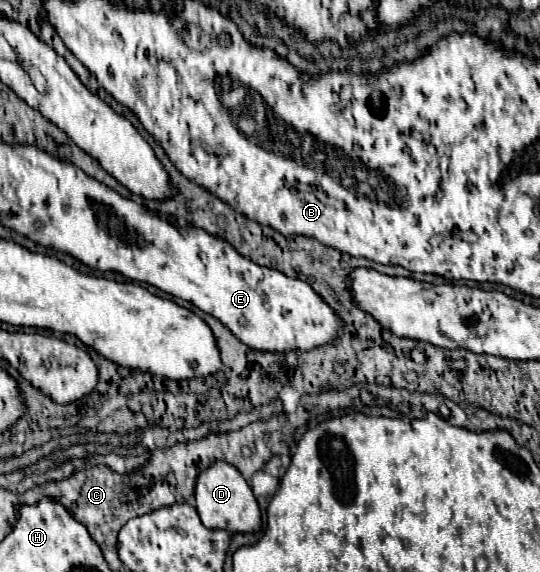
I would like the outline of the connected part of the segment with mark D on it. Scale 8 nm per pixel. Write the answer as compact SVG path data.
M215 461L209 469L197 475L195 499L197 499L197 513L205 527L225 529L231 533L255 533L261 527L261 511L251 487L241 477L241 473L225 461Z

